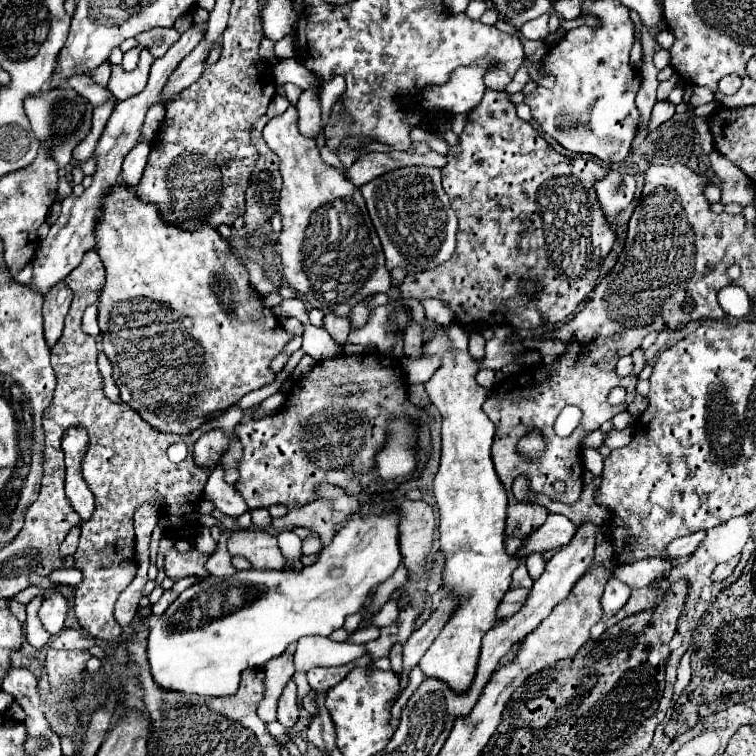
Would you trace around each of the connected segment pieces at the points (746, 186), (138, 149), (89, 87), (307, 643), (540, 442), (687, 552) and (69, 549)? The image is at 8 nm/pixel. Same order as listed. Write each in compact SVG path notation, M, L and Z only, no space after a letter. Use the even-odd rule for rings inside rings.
M713 150L709 156L712 169L715 171L721 184L721 202L731 204L737 202L741 206L751 206L755 188L751 180L745 176L743 170L739 170L735 164L731 164L727 158L723 158L717 150Z
M139 142L127 156L123 162L123 170L121 170L121 184L127 188L135 188L139 184L139 178L143 174L145 162L149 156L149 144Z
M73 76L73 78L69 78L69 86L71 88L75 88L85 100L89 100L93 106L101 106L101 104L105 104L107 100L113 100L113 104L115 102L119 102L111 92L109 92L109 88L105 88L105 86L99 86L93 78L89 78L89 76Z
M307 636L297 642L295 650L295 670L311 670L311 668L331 668L345 666L367 654L365 644L349 644L349 642L333 642L331 638Z
M533 430L531 434L527 434L527 436L523 436L519 440L517 450L525 458L539 458L543 454L543 450L545 450L545 440L537 430Z
M699 530L699 532L695 532L695 534L691 534L691 536L683 536L683 538L677 538L675 542L671 542L669 546L667 546L667 552L671 554L671 558L687 558L687 556L691 556L695 550L697 550L697 546L701 544L701 540L705 538L705 530Z
M73 530L73 532L67 536L67 540L61 544L61 554L75 554L77 542L79 542L79 530Z

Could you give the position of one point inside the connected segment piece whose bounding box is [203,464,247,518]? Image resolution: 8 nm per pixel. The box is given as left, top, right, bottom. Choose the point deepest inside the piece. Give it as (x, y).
(227, 500)

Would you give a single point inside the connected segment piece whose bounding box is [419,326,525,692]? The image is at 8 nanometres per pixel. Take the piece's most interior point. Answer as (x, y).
(472, 502)

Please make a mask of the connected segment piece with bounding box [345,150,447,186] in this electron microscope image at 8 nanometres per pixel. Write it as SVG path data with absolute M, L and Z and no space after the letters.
M371 152L361 156L347 172L345 176L355 182L355 186L363 186L371 182L373 178L405 166L427 166L427 168L443 168L447 164L447 158L437 152L427 154L413 154L413 152Z

